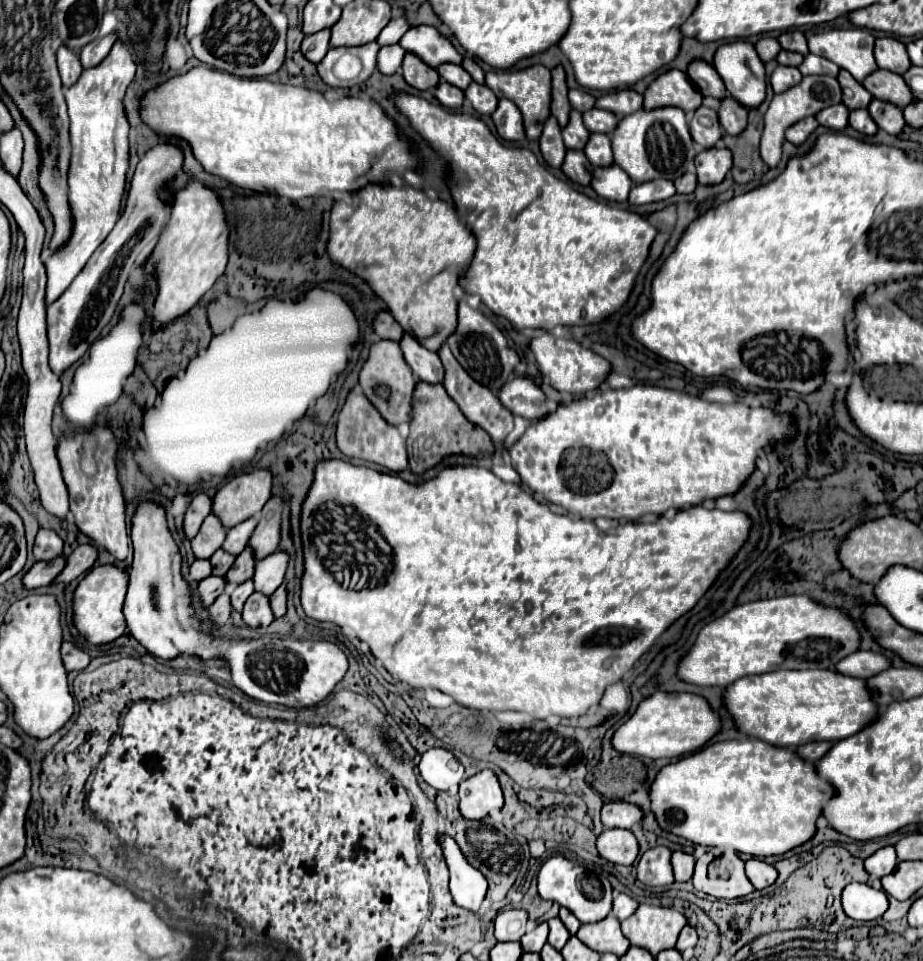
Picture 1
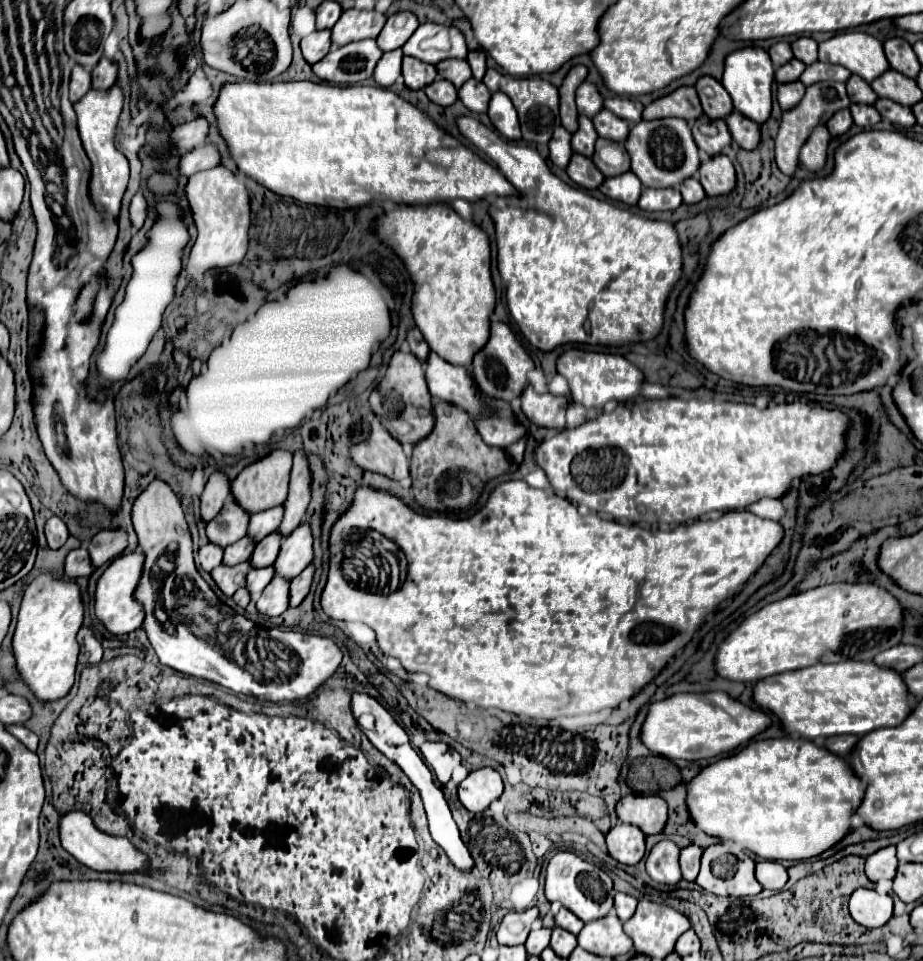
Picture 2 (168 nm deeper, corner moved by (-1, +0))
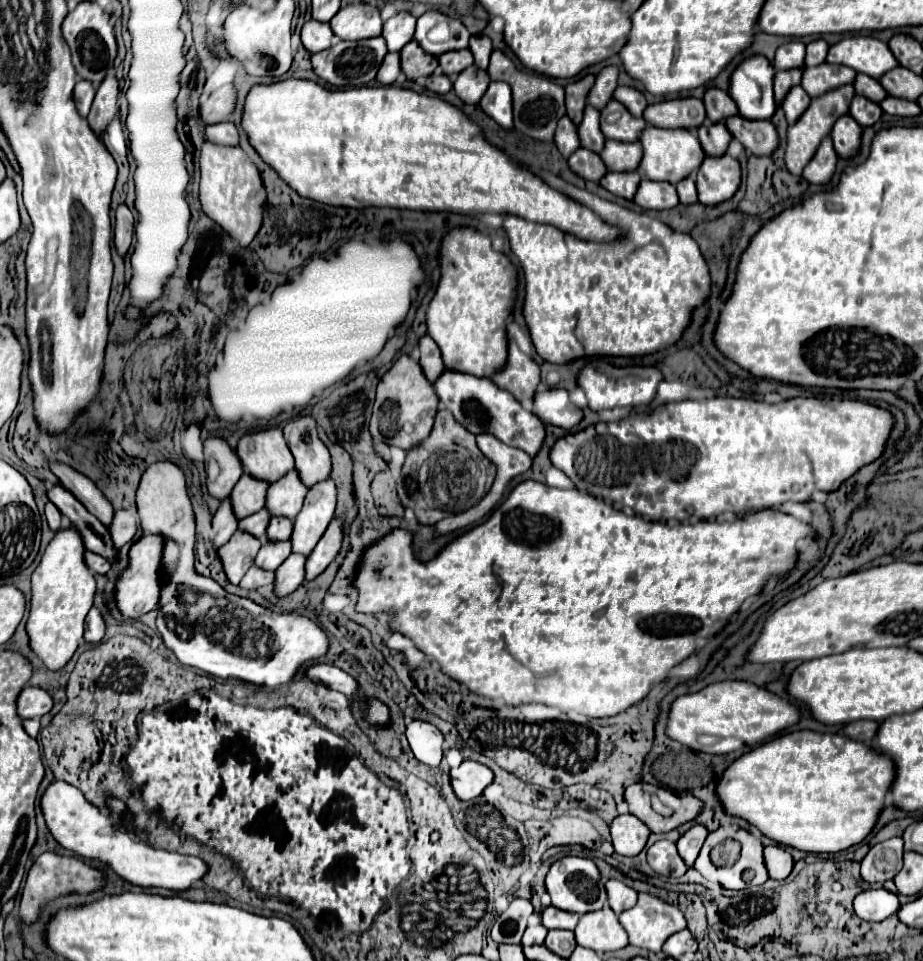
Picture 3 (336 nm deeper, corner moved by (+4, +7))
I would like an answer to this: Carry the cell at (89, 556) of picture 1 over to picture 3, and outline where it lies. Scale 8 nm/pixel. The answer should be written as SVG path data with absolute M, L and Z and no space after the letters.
M118 510L114 512L112 522L108 524L108 532L112 534L112 542L116 548L122 548L124 544L128 544L134 534L136 534L136 520L128 510Z

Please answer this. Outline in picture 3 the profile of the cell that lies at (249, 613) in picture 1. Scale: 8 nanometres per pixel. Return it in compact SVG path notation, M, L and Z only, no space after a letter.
M292 554L274 570L274 594L278 598L292 594L304 580L304 562L306 556Z

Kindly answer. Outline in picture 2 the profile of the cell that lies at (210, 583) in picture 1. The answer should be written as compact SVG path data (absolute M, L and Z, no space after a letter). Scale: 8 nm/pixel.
M243 561L243 563L233 565L233 567L229 567L229 565L219 565L219 567L215 567L215 569L211 571L211 577L215 579L217 587L219 587L227 597L231 597L239 587L245 585L245 577L247 577L249 569L251 569L251 561Z

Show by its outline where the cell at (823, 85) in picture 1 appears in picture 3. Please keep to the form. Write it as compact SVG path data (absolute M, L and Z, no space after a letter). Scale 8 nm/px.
M844 84L844 86L838 86L838 88L832 88L828 92L824 92L822 96L816 96L812 98L810 106L804 110L804 114L796 120L796 124L788 126L786 130L786 150L784 150L784 164L786 168L800 176L802 174L802 168L808 164L808 160L814 156L820 140L824 136L830 134L834 122L848 112L848 106L850 106L850 100L854 98L854 88L852 84Z

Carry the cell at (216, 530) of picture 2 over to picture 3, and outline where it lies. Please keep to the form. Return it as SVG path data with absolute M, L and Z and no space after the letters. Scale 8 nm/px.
M244 474L228 498L232 498L232 510L236 510L236 518L246 518L264 508L266 498L266 482L260 482L248 474Z

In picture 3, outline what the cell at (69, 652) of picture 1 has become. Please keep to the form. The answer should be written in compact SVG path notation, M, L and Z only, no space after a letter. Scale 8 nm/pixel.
M92 608L86 616L86 628L84 628L84 642L86 644L98 644L104 638L104 620L98 608Z

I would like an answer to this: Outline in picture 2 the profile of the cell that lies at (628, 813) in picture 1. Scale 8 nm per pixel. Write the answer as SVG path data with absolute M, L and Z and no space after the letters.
M625 795L617 805L617 817L623 823L641 827L645 835L661 833L667 823L667 801L659 795Z

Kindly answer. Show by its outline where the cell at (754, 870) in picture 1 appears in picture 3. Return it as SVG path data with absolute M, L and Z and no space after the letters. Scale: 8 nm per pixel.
M778 844L764 848L764 862L766 862L768 876L772 880L784 880L794 866L794 860L788 854L788 850L784 846L778 846Z

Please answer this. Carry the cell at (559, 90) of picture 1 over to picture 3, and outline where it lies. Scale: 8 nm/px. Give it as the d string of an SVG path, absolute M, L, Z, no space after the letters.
M586 74L576 82L570 82L566 86L566 116L572 118L572 122L578 126L582 120L582 112L586 106L586 94L594 84L594 76Z

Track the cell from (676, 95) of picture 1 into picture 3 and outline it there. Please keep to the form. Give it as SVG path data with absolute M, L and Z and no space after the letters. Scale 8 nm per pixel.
M676 98L650 104L644 120L658 128L698 128L706 120L704 104L698 98Z

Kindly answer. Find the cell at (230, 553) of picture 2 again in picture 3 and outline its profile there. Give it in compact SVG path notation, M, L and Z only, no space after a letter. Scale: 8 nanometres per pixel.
M260 510L260 512L256 512L256 514L252 514L252 516L244 518L244 520L240 520L238 530L248 530L248 534L252 534L252 536L256 536L256 538L262 540L266 536L268 522L270 522L268 512L266 510Z

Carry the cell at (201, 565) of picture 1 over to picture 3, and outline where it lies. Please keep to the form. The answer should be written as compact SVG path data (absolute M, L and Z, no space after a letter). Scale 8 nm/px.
M226 498L226 500L220 504L220 508L218 508L218 512L214 514L214 518L212 518L212 538L210 538L212 546L214 546L214 548L224 546L224 544L232 538L232 534L236 532L236 526L238 526L238 520L234 518L230 500Z

